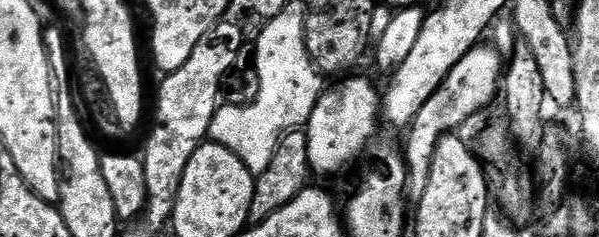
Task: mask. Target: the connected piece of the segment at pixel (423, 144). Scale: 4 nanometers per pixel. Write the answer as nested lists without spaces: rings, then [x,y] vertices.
[[[487,44],[473,46],[448,72],[444,84],[427,100],[424,108],[416,112],[414,122],[408,127],[406,138],[406,193],[411,199],[417,200],[424,196],[428,188],[428,172],[432,168],[432,156],[438,141],[445,134],[457,131],[473,114],[478,114],[494,97],[499,97],[500,83],[504,77],[504,58],[501,58]]]

